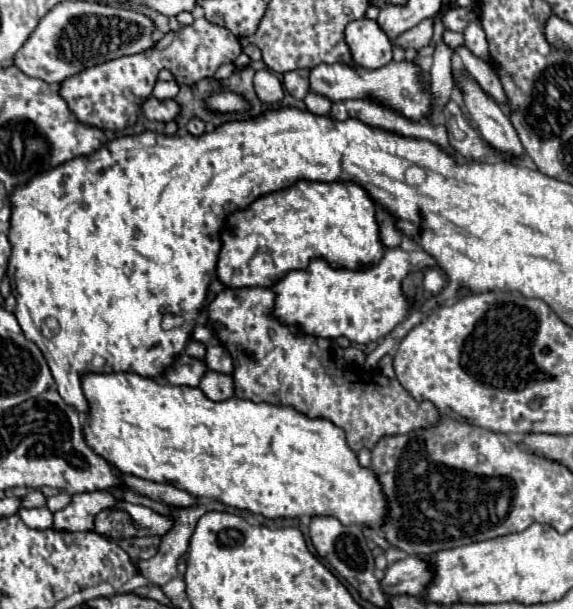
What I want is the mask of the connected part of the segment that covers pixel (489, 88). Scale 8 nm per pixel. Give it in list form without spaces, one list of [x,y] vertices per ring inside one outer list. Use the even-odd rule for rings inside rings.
[[[459,46],[455,52],[457,52],[459,58],[463,60],[463,66],[465,66],[467,74],[469,74],[489,96],[493,96],[501,106],[505,106],[505,94],[503,94],[503,90],[501,90],[501,82],[499,82],[499,78],[497,78],[495,68],[493,68],[489,62],[481,60],[481,58],[477,58],[477,56],[473,56],[473,54],[469,54],[469,50],[465,50],[465,46]]]

